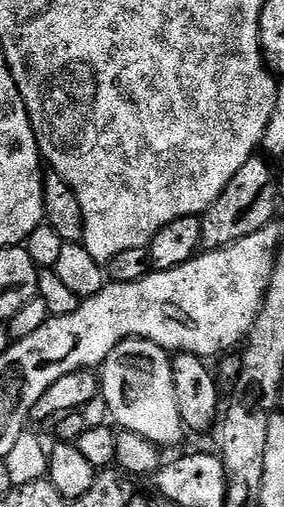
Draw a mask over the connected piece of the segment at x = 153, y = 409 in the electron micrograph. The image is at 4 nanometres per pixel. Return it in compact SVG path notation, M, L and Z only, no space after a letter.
M126 339L120 345L116 345L116 349L108 353L106 362L100 368L100 395L107 403L109 418L121 430L140 433L140 437L148 437L148 441L157 443L163 449L169 449L173 443L181 441L184 428L180 405L176 397L172 359L160 345L147 339Z

